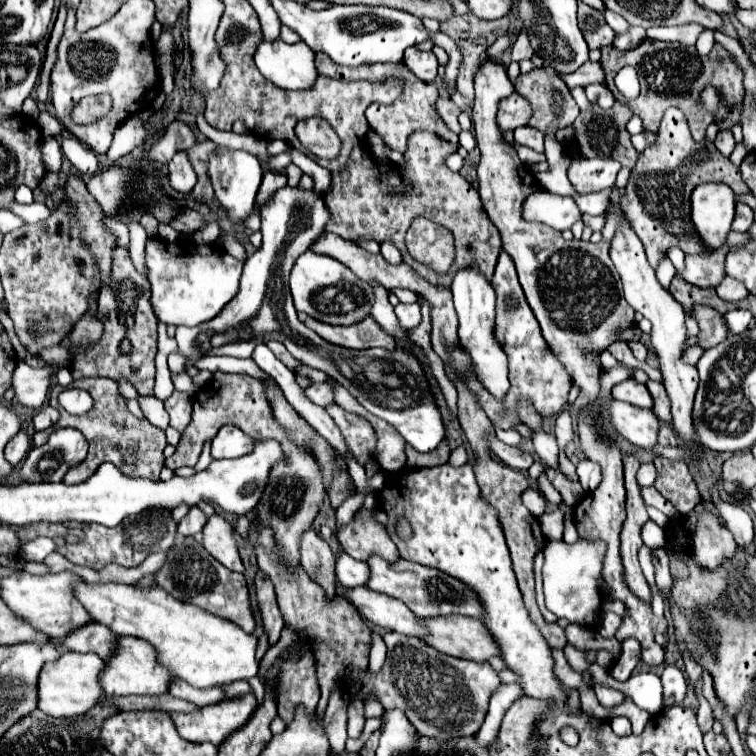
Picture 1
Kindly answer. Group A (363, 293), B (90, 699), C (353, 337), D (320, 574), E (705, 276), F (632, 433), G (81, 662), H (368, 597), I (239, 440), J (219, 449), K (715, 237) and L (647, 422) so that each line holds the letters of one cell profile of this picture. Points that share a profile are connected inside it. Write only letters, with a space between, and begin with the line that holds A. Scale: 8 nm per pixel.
A
B G
C
D
E
F L
H
I J
K

